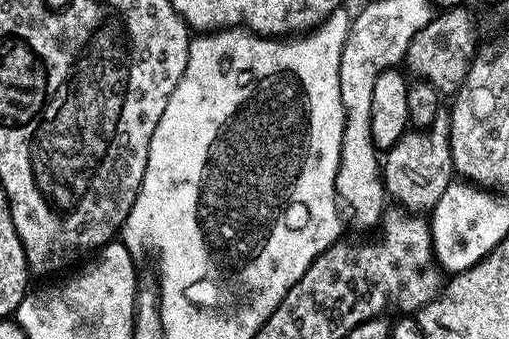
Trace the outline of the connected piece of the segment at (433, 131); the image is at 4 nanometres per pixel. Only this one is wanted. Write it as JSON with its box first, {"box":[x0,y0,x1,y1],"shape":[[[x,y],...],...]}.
{"box":[381,115,455,215],"shape":[[[441,115],[427,129],[412,128],[404,133],[401,139],[397,139],[395,146],[386,150],[381,161],[381,172],[383,188],[392,202],[420,215],[434,209],[437,199],[445,195],[445,187],[451,185],[455,173],[448,118]]]}

